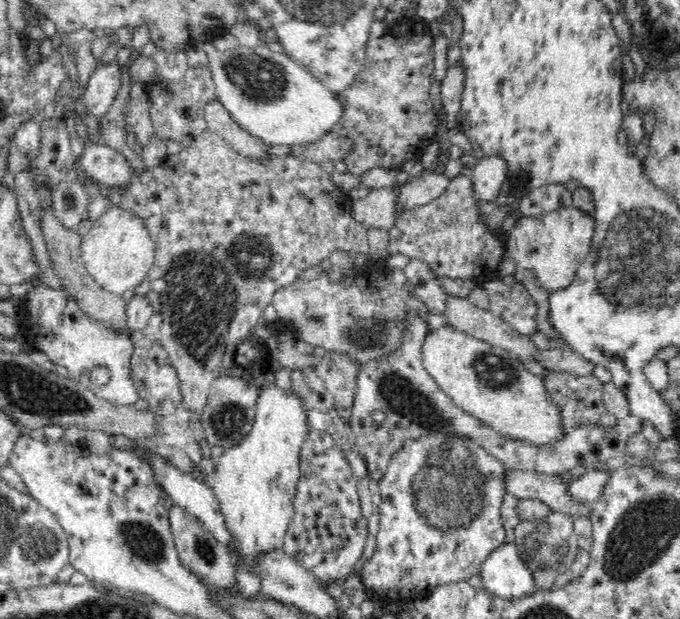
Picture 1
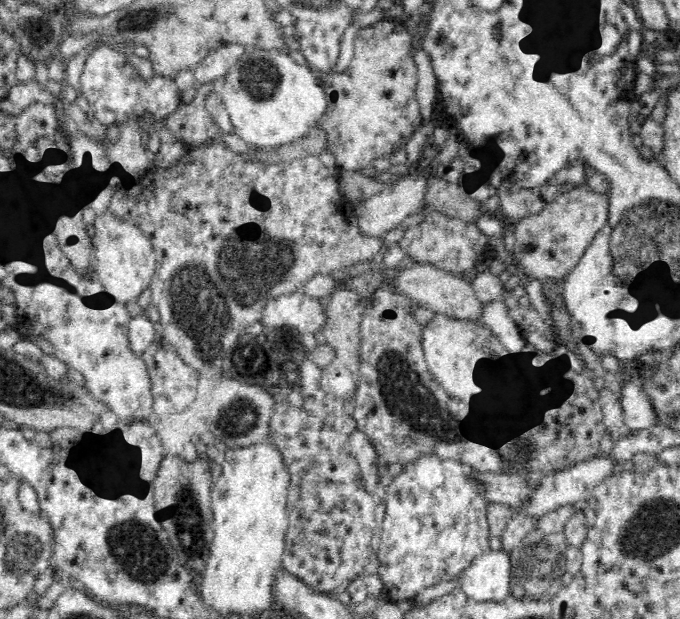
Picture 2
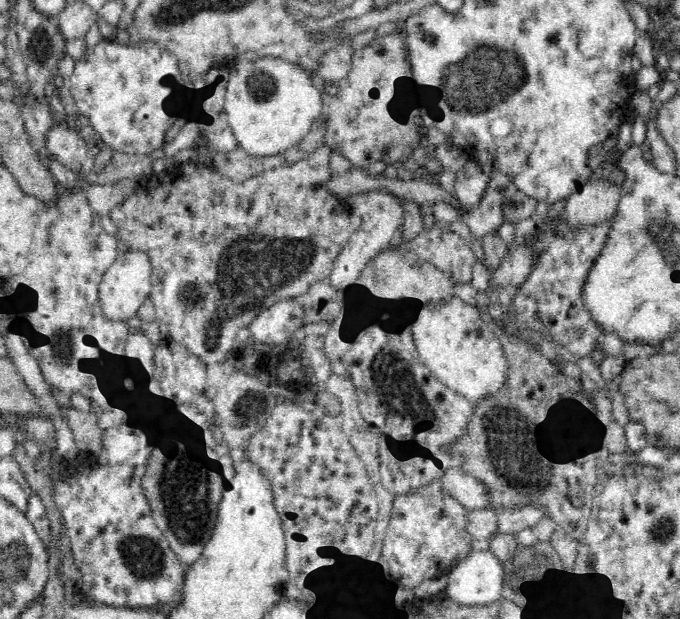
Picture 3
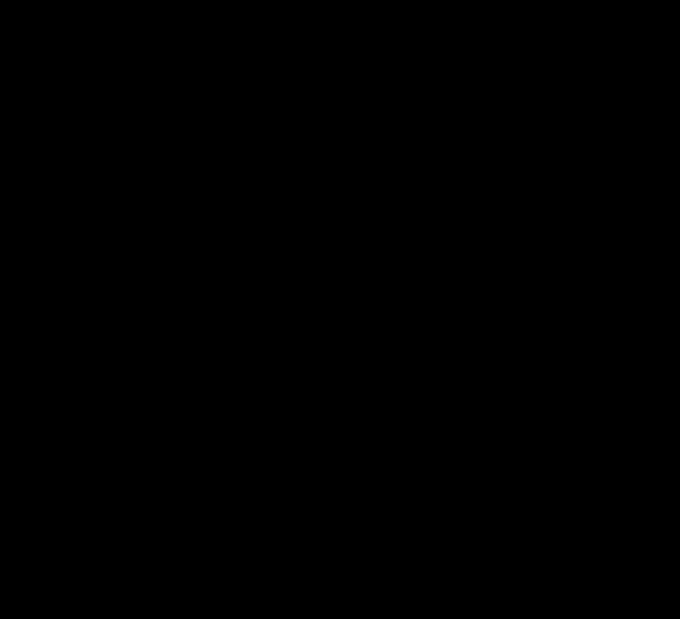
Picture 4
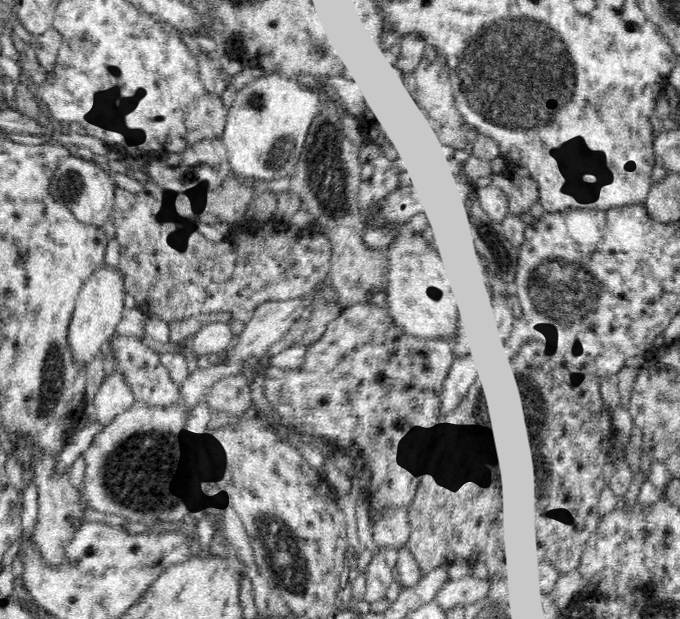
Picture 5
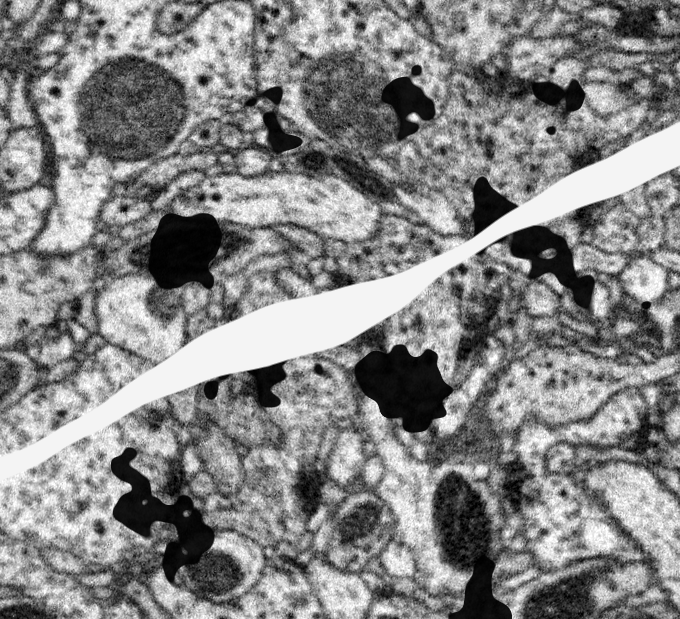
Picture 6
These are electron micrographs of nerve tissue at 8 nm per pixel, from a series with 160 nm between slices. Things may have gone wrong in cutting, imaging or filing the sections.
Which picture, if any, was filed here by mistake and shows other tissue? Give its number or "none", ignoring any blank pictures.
none

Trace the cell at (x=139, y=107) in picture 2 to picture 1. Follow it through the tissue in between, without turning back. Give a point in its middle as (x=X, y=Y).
(x=105, y=84)

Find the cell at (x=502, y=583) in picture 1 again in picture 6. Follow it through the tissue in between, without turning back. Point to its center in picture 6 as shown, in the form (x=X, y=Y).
(x=645, y=280)

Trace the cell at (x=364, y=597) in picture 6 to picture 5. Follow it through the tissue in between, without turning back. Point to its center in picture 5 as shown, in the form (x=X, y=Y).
(x=102, y=300)

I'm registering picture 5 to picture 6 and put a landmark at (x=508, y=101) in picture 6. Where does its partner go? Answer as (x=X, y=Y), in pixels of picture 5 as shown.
(x=585, y=442)

